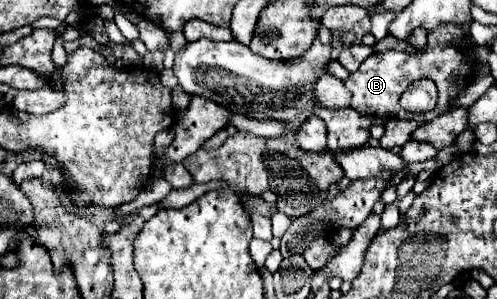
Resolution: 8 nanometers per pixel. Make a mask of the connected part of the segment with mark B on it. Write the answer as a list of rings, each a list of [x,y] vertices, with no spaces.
[[[441,24],[441,28],[437,28],[437,32],[431,32],[427,36],[427,46],[425,48],[417,48],[419,52],[415,52],[415,54],[397,52],[397,50],[373,52],[369,58],[365,58],[361,62],[359,70],[345,80],[347,90],[351,90],[351,94],[353,94],[351,108],[361,112],[363,116],[407,118],[407,120],[415,120],[419,124],[429,122],[431,118],[437,116],[437,110],[427,112],[427,114],[409,114],[397,104],[397,98],[409,86],[409,82],[419,80],[419,78],[431,78],[437,84],[439,102],[445,106],[443,112],[449,112],[453,100],[461,96],[461,92],[471,82],[469,78],[475,78],[475,72],[477,72],[475,58],[469,56],[465,48],[457,48],[453,44],[455,40],[461,40],[467,30],[469,30],[469,24]]]

